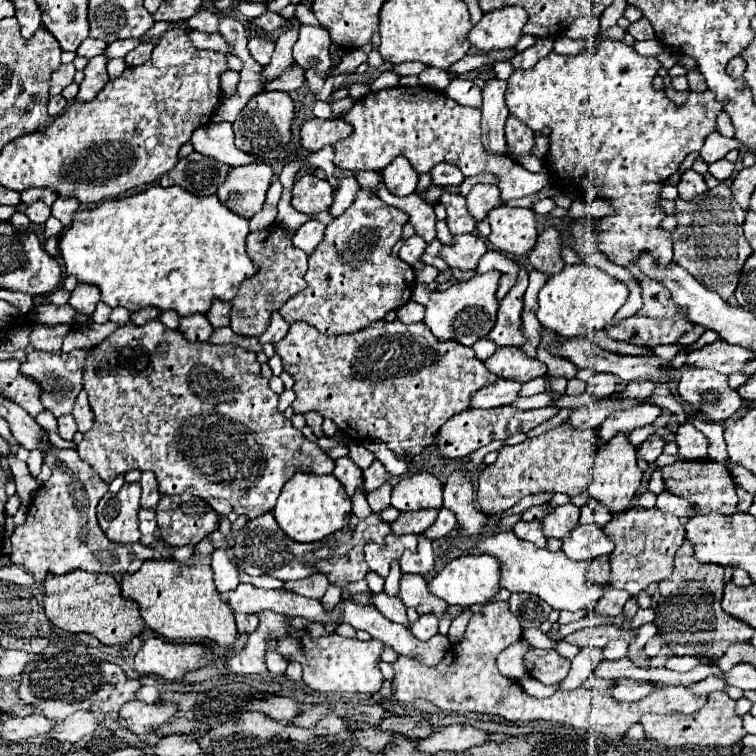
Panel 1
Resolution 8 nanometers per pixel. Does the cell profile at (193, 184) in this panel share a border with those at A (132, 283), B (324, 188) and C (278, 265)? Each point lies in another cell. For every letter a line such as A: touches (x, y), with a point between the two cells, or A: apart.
A: touches (186, 189)
B: apart
C: apart

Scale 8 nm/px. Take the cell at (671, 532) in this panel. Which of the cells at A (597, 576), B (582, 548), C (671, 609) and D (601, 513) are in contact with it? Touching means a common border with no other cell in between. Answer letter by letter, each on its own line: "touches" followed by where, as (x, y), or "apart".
A: touches (610, 569)
B: touches (610, 539)
C: touches (674, 566)
D: touches (610, 520)

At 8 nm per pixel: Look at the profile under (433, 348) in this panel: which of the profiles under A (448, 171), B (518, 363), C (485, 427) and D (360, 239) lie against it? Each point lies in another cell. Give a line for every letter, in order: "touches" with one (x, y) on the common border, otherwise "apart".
A: apart
B: touches (489, 369)
C: touches (446, 421)
D: touches (334, 334)

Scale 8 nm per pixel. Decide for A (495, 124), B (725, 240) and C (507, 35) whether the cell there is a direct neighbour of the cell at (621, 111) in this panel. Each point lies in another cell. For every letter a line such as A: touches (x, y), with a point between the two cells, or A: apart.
A: touches (505, 98)
B: touches (671, 247)
C: apart

